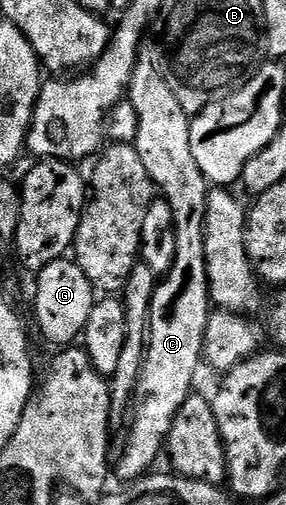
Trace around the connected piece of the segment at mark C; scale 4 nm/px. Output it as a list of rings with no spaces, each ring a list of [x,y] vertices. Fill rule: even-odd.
[[[151,41],[140,44],[140,51],[136,54],[136,64],[132,81],[128,86],[127,102],[134,105],[138,113],[138,133],[134,140],[135,149],[138,151],[142,162],[146,165],[146,173],[149,175],[155,190],[170,205],[170,213],[174,213],[174,229],[176,240],[174,241],[174,265],[156,284],[156,292],[150,301],[150,321],[148,322],[148,345],[144,348],[144,360],[142,361],[142,373],[138,377],[138,385],[134,389],[130,418],[128,423],[128,436],[124,439],[124,452],[120,460],[115,460],[114,475],[121,479],[121,484],[134,483],[143,479],[153,470],[156,458],[161,458],[165,450],[168,434],[174,425],[174,417],[178,409],[194,393],[192,387],[196,383],[196,374],[202,367],[204,354],[204,338],[206,337],[206,325],[212,315],[214,304],[212,296],[208,293],[208,274],[206,273],[206,237],[204,226],[206,225],[206,205],[210,184],[202,169],[198,169],[198,161],[194,161],[194,153],[190,153],[190,116],[182,109],[182,101],[174,97],[174,89],[170,89],[170,81],[164,76],[164,60],[159,46]]]

